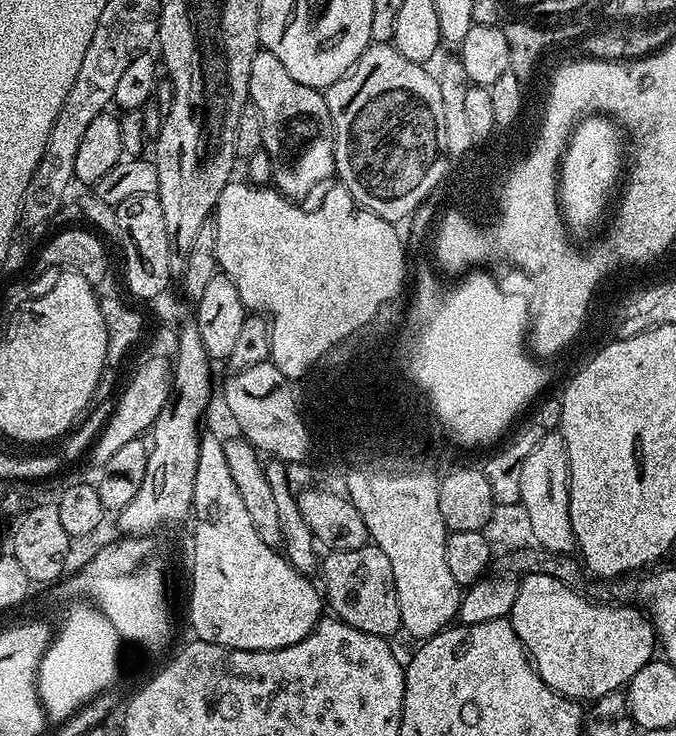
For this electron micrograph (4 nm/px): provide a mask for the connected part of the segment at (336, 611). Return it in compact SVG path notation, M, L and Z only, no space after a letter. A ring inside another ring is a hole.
M366 543L358 550L335 550L327 553L328 557L321 559L318 564L319 583L322 585L322 596L330 607L331 615L336 619L362 630L366 634L392 638L396 631L401 631L400 623L400 595L394 586L394 566L386 554L374 543Z

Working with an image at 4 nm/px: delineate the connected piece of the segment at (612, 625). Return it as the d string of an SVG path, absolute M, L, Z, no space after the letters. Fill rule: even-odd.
M530 573L520 580L518 598L514 598L512 615L514 634L524 644L524 649L535 667L536 672L560 696L570 700L587 702L600 700L611 692L623 689L654 658L657 651L656 629L651 619L639 612L639 607L613 607L610 604L593 602L587 595L550 577L549 574Z

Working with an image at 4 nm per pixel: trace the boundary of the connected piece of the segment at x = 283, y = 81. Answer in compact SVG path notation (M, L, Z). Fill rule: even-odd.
M257 50L254 62L250 62L248 98L262 118L263 149L270 156L271 183L277 192L293 202L300 202L323 180L333 179L336 135L321 89L294 82L274 54Z

